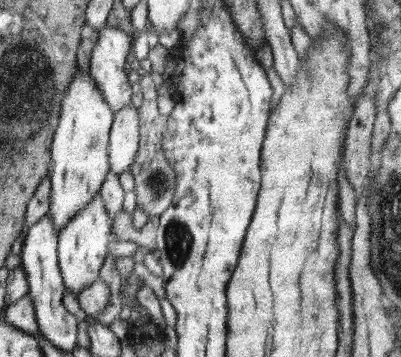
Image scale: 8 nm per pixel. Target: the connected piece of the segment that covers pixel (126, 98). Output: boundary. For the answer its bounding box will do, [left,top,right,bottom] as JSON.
[90,24,134,113]

